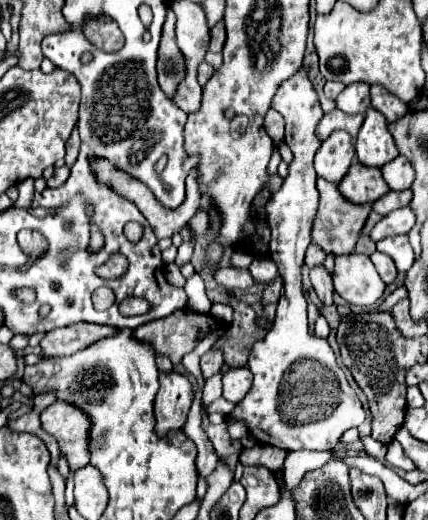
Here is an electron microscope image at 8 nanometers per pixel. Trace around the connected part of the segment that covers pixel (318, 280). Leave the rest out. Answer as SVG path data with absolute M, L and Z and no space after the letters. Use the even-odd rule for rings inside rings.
M317 266L311 270L311 282L313 282L317 298L323 302L323 306L331 306L333 304L331 274L327 274L327 270L323 266Z

